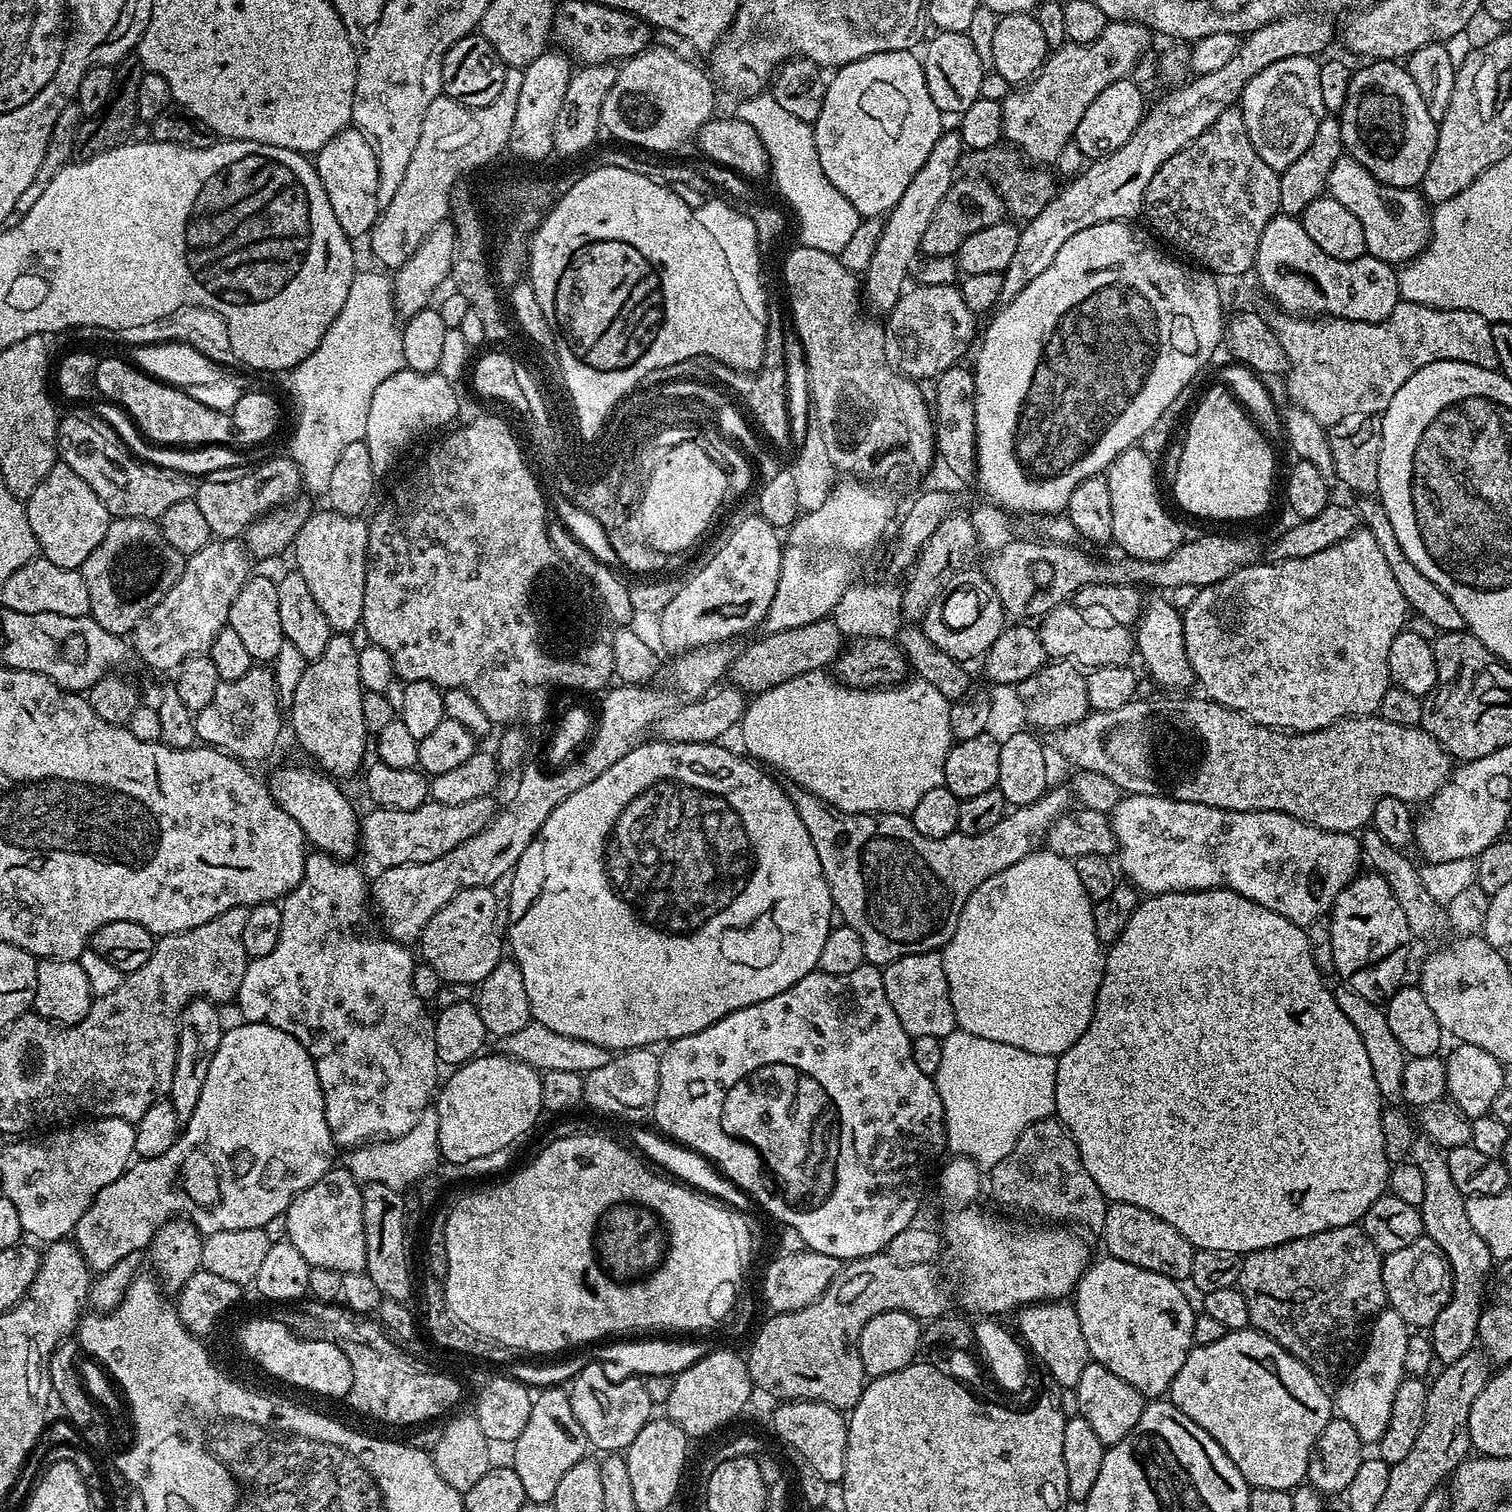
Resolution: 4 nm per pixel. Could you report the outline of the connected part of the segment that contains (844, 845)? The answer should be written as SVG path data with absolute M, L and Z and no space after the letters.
M1052 786L1033 804L1013 807L998 822L998 826L990 826L990 830L982 830L982 834L967 836L957 830L946 838L926 838L926 834L918 834L918 830L914 830L908 816L838 810L838 806L830 806L830 802L810 794L805 788L788 788L788 797L794 802L794 808L810 834L810 842L814 842L818 862L822 862L822 874L830 886L835 911L843 923L862 934L865 961L877 966L906 958L906 954L934 952L950 943L970 894L974 894L986 878L1002 874L1006 866L1022 862L1022 858L1045 843L1050 826L1054 826L1063 812L1069 811L1068 796L1070 800L1069 789L1067 792L1064 788Z

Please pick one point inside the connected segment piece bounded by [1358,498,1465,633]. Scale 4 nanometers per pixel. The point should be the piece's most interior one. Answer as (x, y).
(1422, 596)

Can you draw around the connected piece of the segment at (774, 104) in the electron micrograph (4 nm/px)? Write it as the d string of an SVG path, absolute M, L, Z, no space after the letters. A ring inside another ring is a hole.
M770 94L750 96L739 101L735 119L744 120L754 130L768 151L771 179L776 179L776 188L788 199L790 207L796 211L796 220L800 223L799 243L805 248L826 250L838 254L854 238L854 230L858 230L861 216L850 202L826 178L822 172L822 162L818 162L818 150L814 146L813 125L802 122L802 118L794 118L794 114L783 108Z

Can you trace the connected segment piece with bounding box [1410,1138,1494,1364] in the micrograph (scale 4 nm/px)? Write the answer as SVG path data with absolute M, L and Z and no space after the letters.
M1417 1138L1412 1144L1410 1160L1418 1166L1418 1170L1422 1170L1423 1197L1419 1209L1424 1223L1424 1235L1440 1247L1442 1254L1450 1262L1452 1271L1452 1297L1446 1306L1442 1306L1442 1314L1434 1318L1430 1339L1437 1358L1445 1364L1453 1364L1477 1347L1476 1331L1486 1303L1486 1293L1490 1288L1494 1261L1490 1254L1490 1246L1482 1242L1478 1230L1474 1230L1474 1226L1470 1226L1470 1218L1466 1218L1466 1198L1450 1179L1445 1153L1431 1140Z

